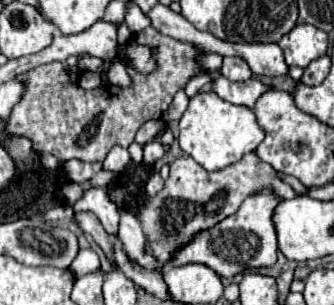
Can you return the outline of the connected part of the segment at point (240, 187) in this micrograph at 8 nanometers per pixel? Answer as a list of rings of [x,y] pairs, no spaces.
[[[247,153],[241,161],[221,169],[221,171],[205,171],[193,157],[179,157],[171,163],[169,177],[165,187],[147,199],[145,207],[139,213],[139,223],[147,237],[149,249],[153,251],[159,263],[169,263],[173,255],[185,247],[199,231],[211,229],[215,223],[233,215],[245,197],[261,187],[277,187],[277,195],[283,199],[293,199],[295,191],[291,185],[279,181],[275,177],[275,169],[257,159],[255,153]]]

